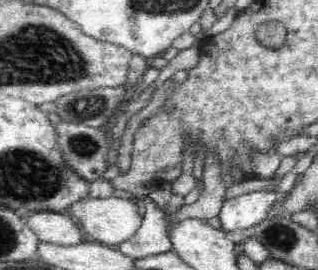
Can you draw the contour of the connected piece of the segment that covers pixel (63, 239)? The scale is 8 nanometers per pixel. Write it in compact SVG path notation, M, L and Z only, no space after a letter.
M57 211L35 212L25 216L27 226L39 237L40 242L59 246L81 244L82 227L78 222Z

